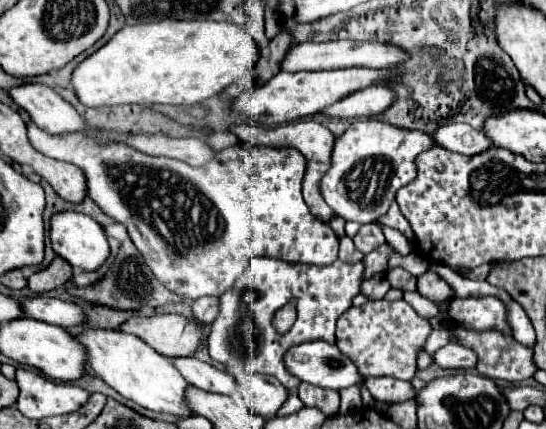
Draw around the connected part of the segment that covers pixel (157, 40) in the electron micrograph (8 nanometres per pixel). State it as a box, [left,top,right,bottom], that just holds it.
[73,20,259,106]

